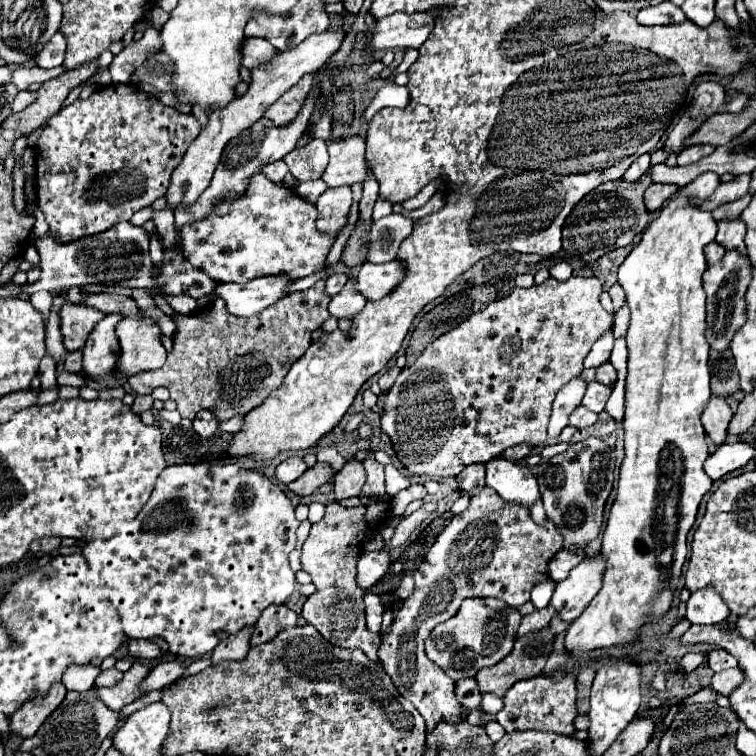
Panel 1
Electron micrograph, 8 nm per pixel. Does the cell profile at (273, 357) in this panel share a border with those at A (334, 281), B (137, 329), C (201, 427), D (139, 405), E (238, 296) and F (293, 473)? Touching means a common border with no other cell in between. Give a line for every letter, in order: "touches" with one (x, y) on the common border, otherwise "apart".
A: touches (325, 289)
B: touches (151, 369)
C: touches (210, 411)
D: touches (143, 394)
E: touches (246, 316)
F: apart

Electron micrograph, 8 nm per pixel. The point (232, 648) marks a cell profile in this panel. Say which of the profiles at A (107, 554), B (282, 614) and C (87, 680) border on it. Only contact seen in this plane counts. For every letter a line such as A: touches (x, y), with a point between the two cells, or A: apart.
A: touches (241, 629)
B: touches (250, 636)
C: apart

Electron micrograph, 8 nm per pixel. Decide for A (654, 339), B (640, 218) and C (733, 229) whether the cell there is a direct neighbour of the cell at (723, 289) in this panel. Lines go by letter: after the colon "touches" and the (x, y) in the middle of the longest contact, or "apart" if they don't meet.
A: touches (705, 309)
B: apart
C: touches (737, 250)

